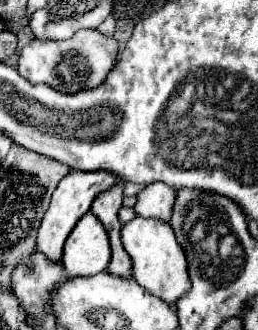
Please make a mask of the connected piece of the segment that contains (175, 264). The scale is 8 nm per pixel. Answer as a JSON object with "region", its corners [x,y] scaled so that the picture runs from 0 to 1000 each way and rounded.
{"region":[[[519,658],[504,676],[473,688],[473,736],[488,767],[512,785],[512,839],[566,870],[574,882],[597,882],[597,894],[620,894],[620,906],[651,918],[682,918],[698,900],[729,888],[736,845],[721,815],[721,779],[705,748],[682,736],[667,694],[636,670],[605,664],[558,664]]]}

